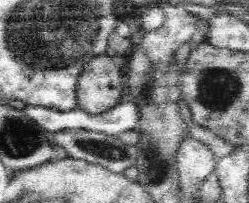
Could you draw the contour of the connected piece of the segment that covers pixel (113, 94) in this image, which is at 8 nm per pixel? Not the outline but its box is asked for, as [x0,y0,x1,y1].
[76,53,126,115]

